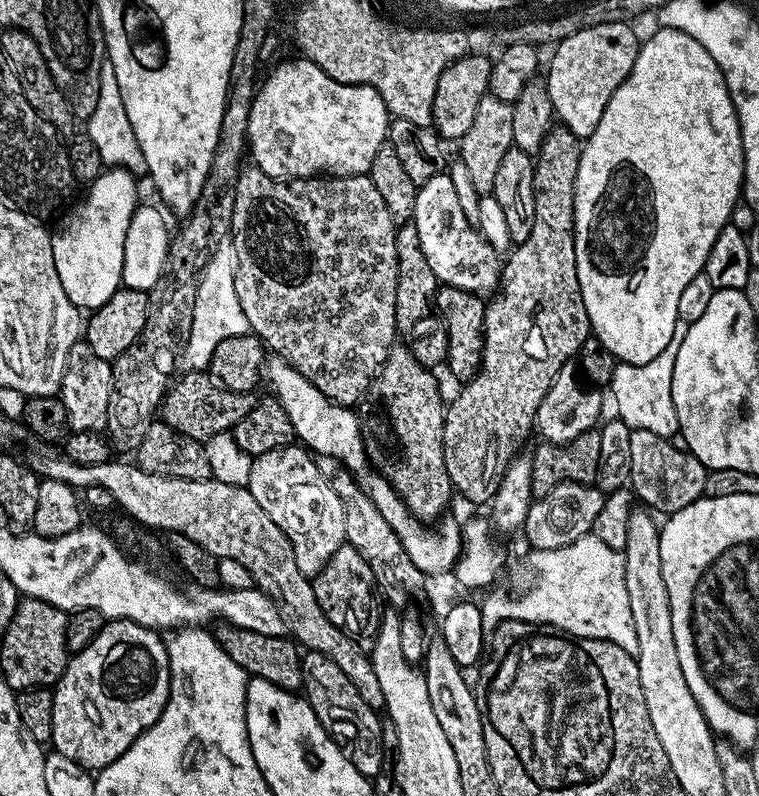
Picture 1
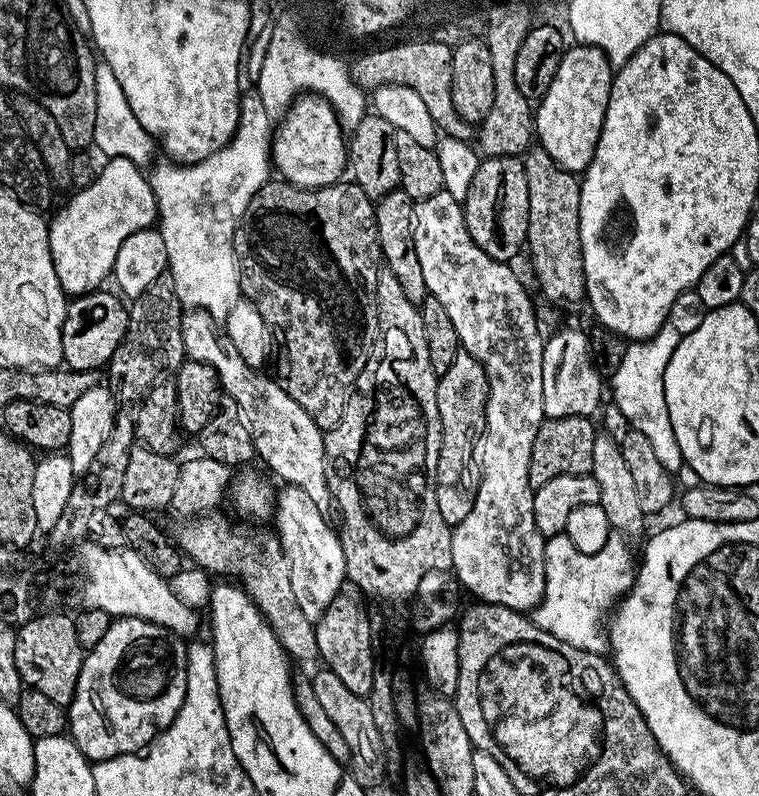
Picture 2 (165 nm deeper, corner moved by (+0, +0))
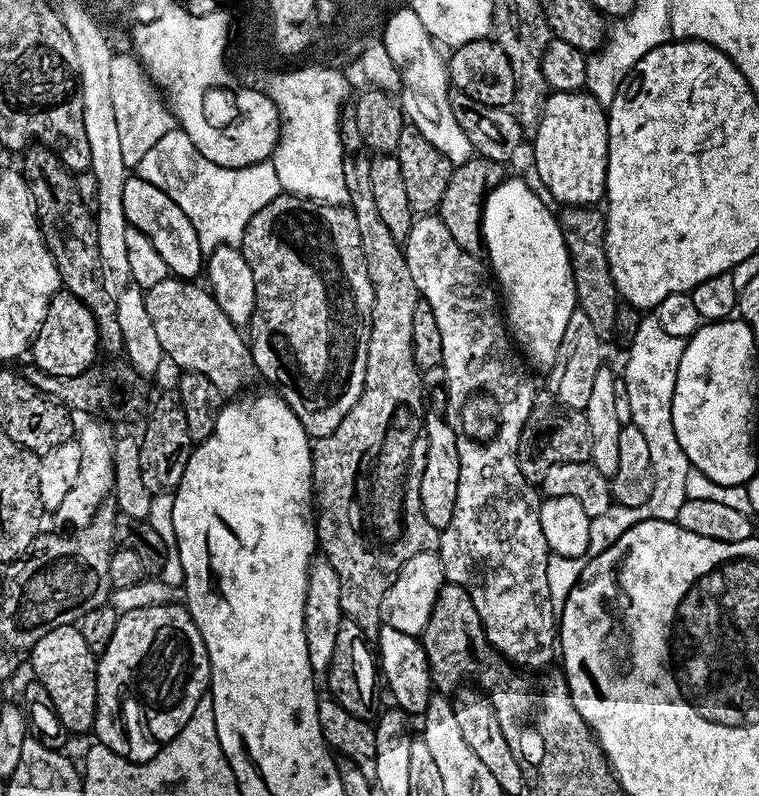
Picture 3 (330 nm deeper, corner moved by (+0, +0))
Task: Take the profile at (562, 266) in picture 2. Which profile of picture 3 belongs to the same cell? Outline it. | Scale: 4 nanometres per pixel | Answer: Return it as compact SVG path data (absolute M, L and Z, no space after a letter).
M564 206L559 209L558 219L568 257L572 263L572 277L579 311L584 312L586 318L590 318L594 334L598 334L601 341L608 342L608 339L613 339L616 331L614 314L618 307L618 297L614 278L610 274L610 262L606 258L604 218L598 212L596 216L596 211L597 209L592 206Z

